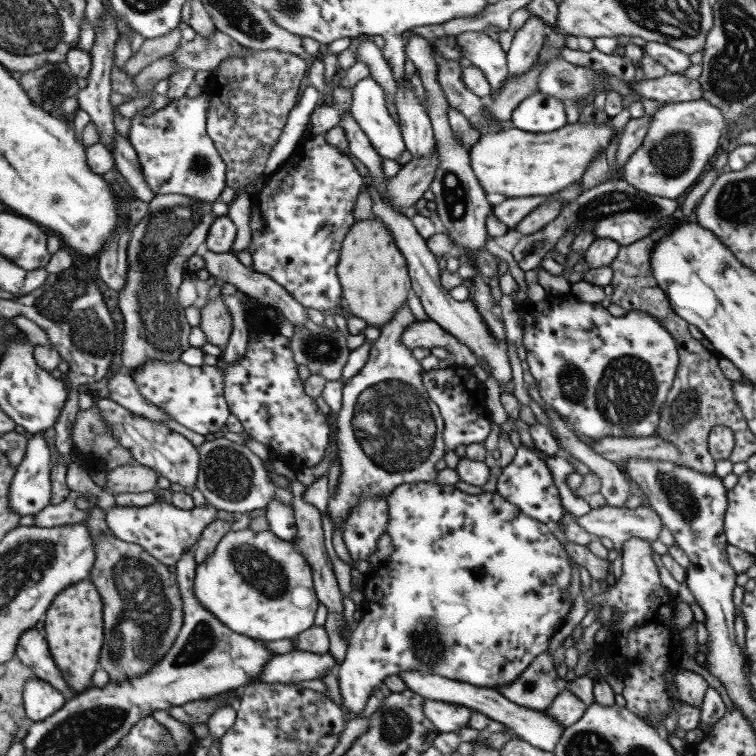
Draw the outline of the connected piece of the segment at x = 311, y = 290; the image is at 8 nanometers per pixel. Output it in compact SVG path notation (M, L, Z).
M326 133L302 135L288 160L267 176L262 189L256 191L251 206L252 234L247 251L252 256L252 269L267 274L304 308L314 308L322 313L328 310L334 314L342 302L342 287L336 270L342 241L355 223L354 206L366 184L350 157L326 141Z

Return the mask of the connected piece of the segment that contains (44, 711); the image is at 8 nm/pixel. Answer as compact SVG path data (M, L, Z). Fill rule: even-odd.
M40 678L28 680L24 684L22 698L25 715L32 722L46 720L66 704L66 698L62 693L50 682Z

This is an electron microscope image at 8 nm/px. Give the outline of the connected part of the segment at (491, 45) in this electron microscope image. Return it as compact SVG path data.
M462 32L455 40L462 57L482 69L492 91L498 91L508 77L507 56L499 41L482 32Z

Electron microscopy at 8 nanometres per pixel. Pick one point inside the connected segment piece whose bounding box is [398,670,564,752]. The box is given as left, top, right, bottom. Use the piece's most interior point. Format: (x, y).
(535, 727)

